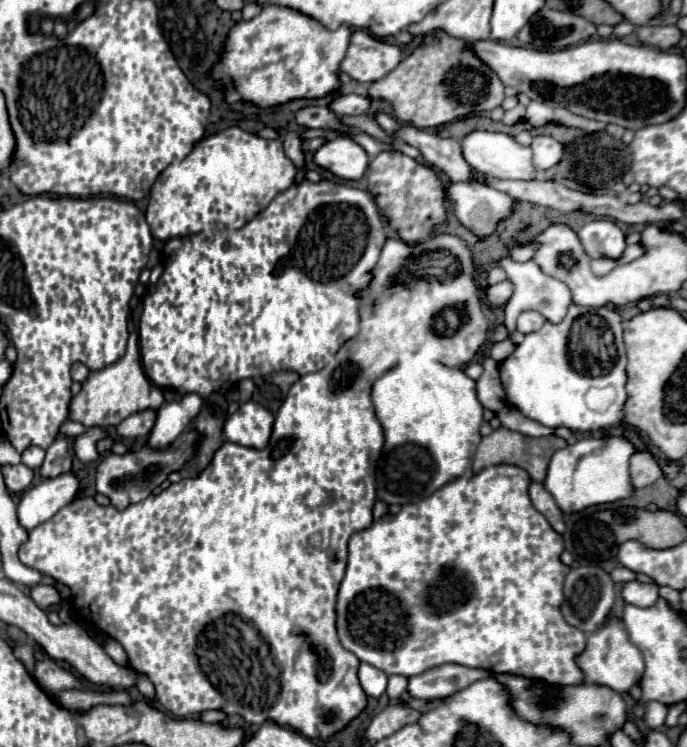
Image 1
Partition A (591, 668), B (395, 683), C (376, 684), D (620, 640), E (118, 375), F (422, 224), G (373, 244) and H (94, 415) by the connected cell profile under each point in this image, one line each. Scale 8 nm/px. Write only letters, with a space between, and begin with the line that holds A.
A D
B
C
E H
F
G

